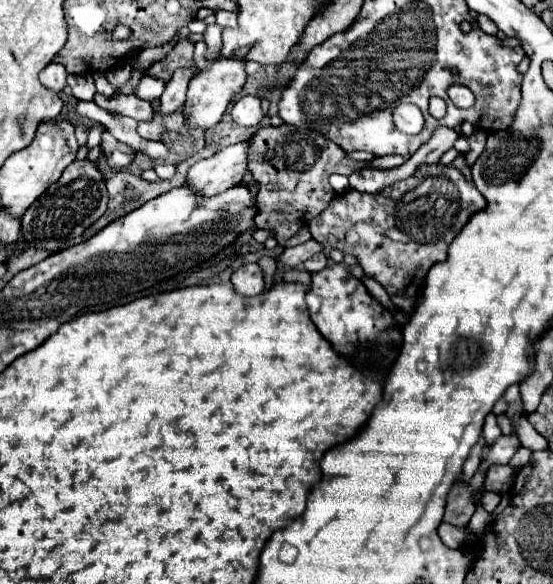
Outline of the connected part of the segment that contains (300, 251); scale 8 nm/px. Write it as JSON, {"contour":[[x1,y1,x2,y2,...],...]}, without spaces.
{"contour":[[309,239,309,241,303,243,303,245,285,249,283,255,281,255,277,261,279,261,279,263,285,263,285,265,289,265,289,267,297,267,297,265,301,265,303,261,307,261,311,255,315,255,315,253,319,253,319,251,323,251,321,243,317,243,315,239]]}

